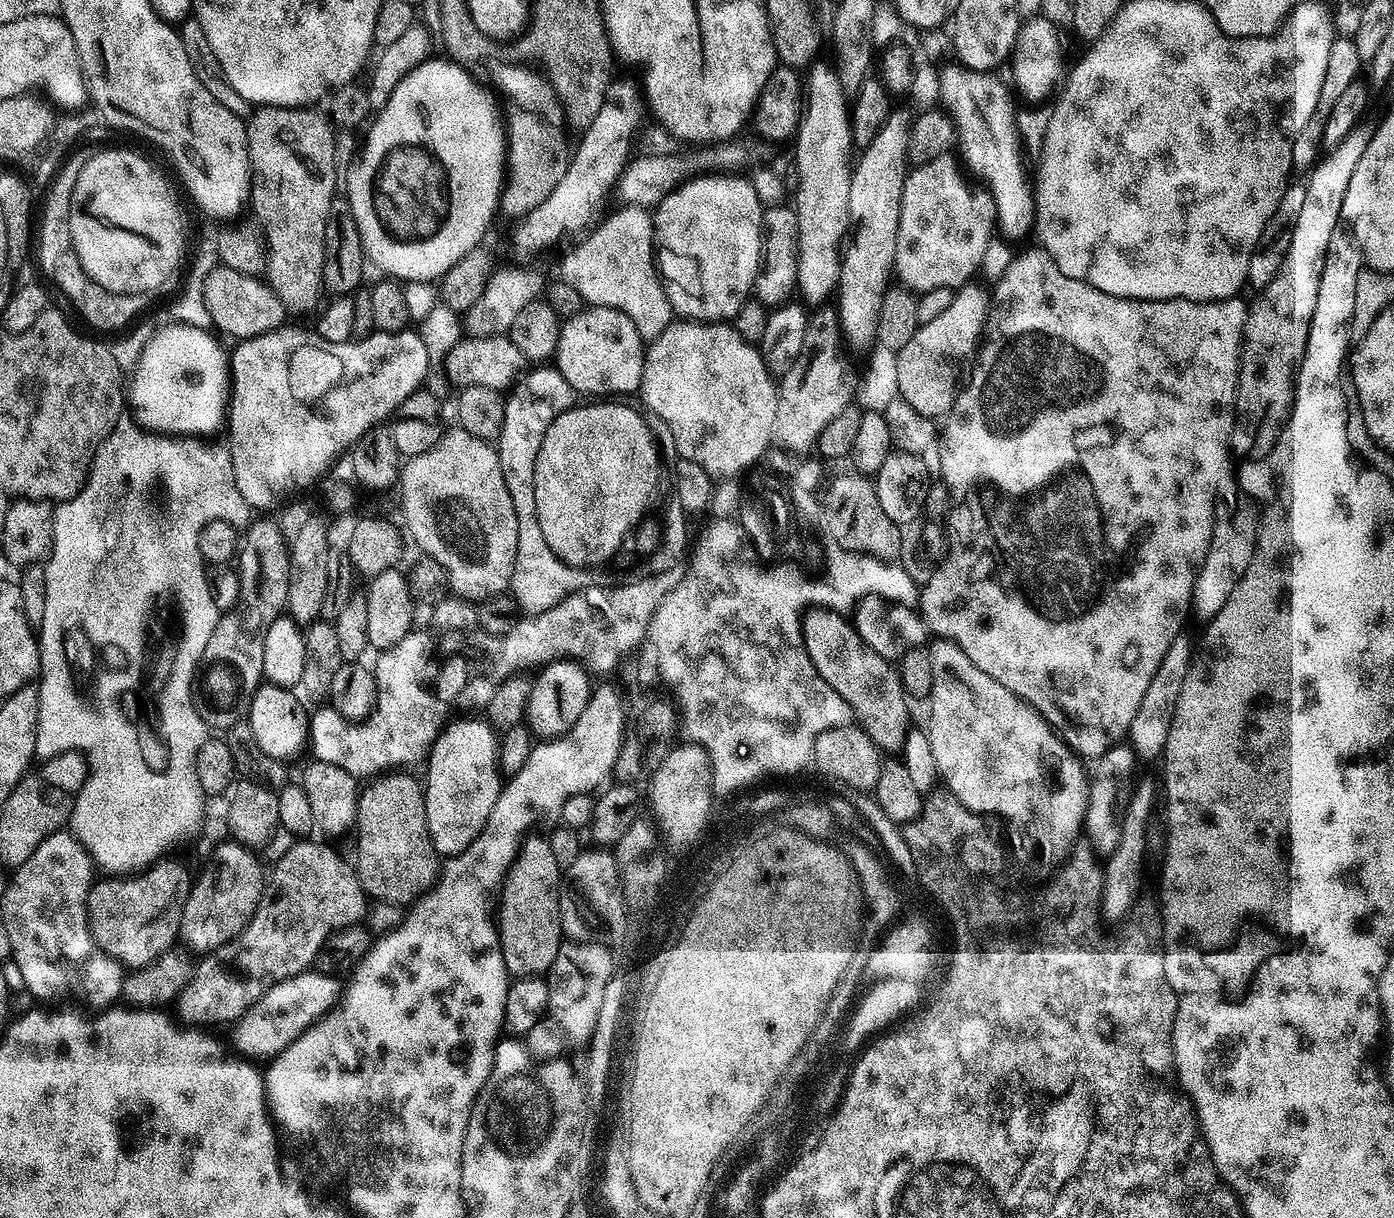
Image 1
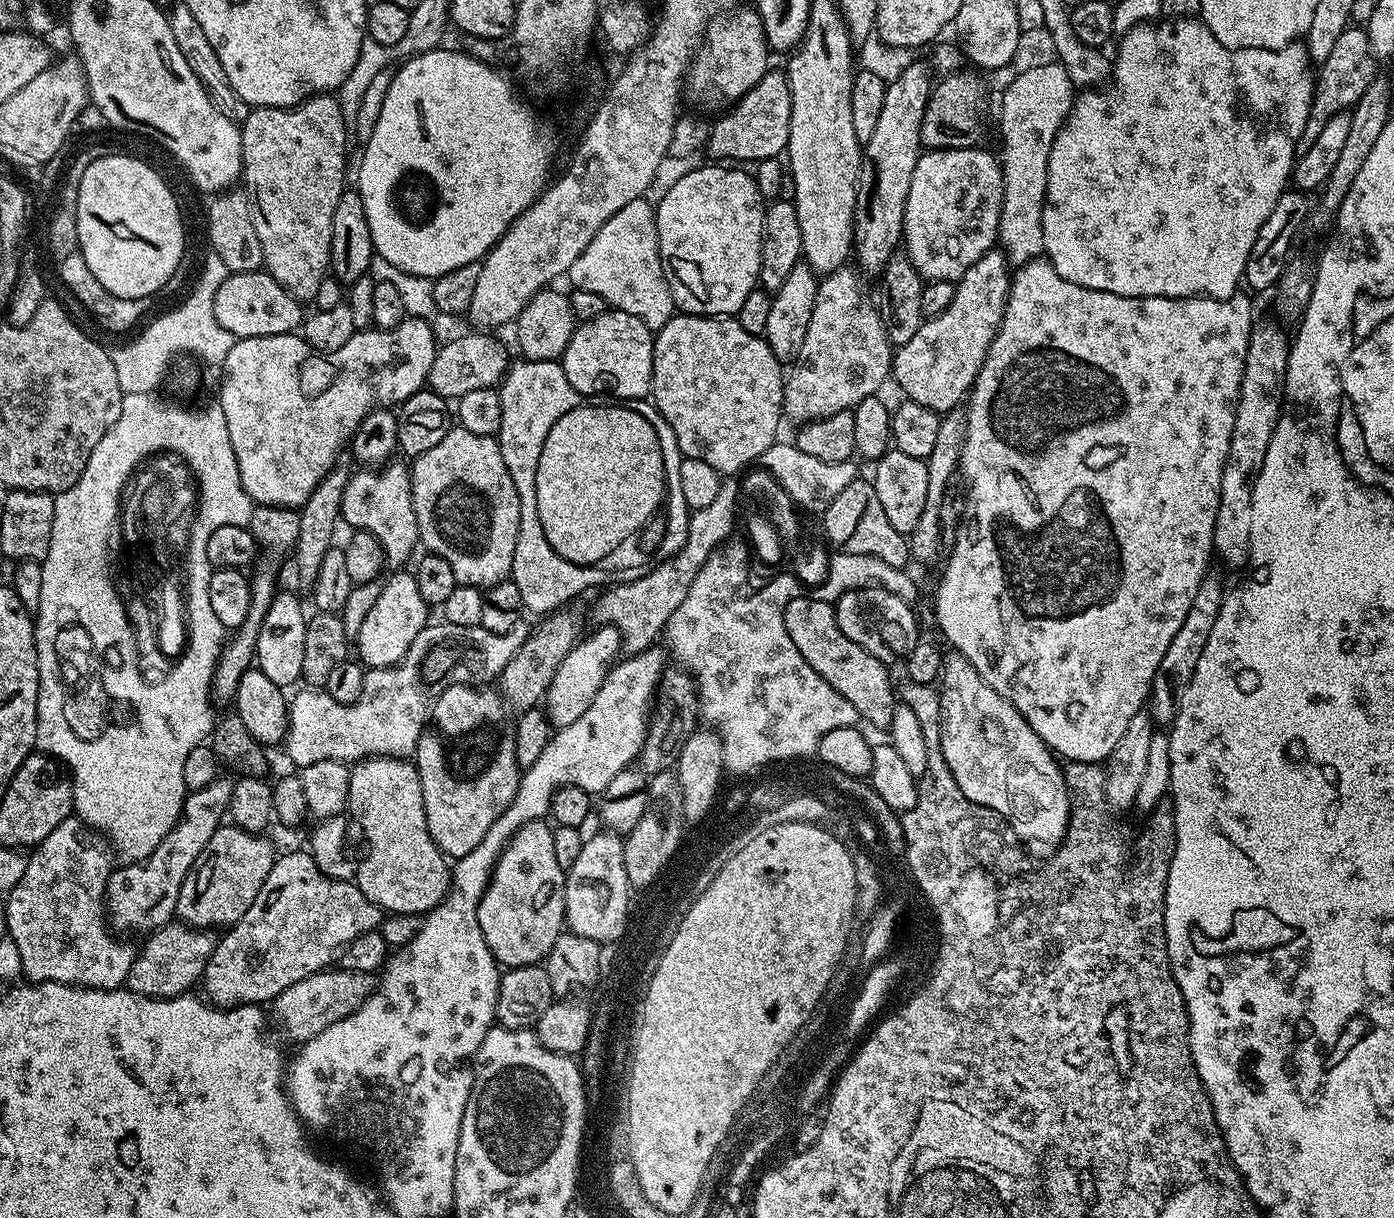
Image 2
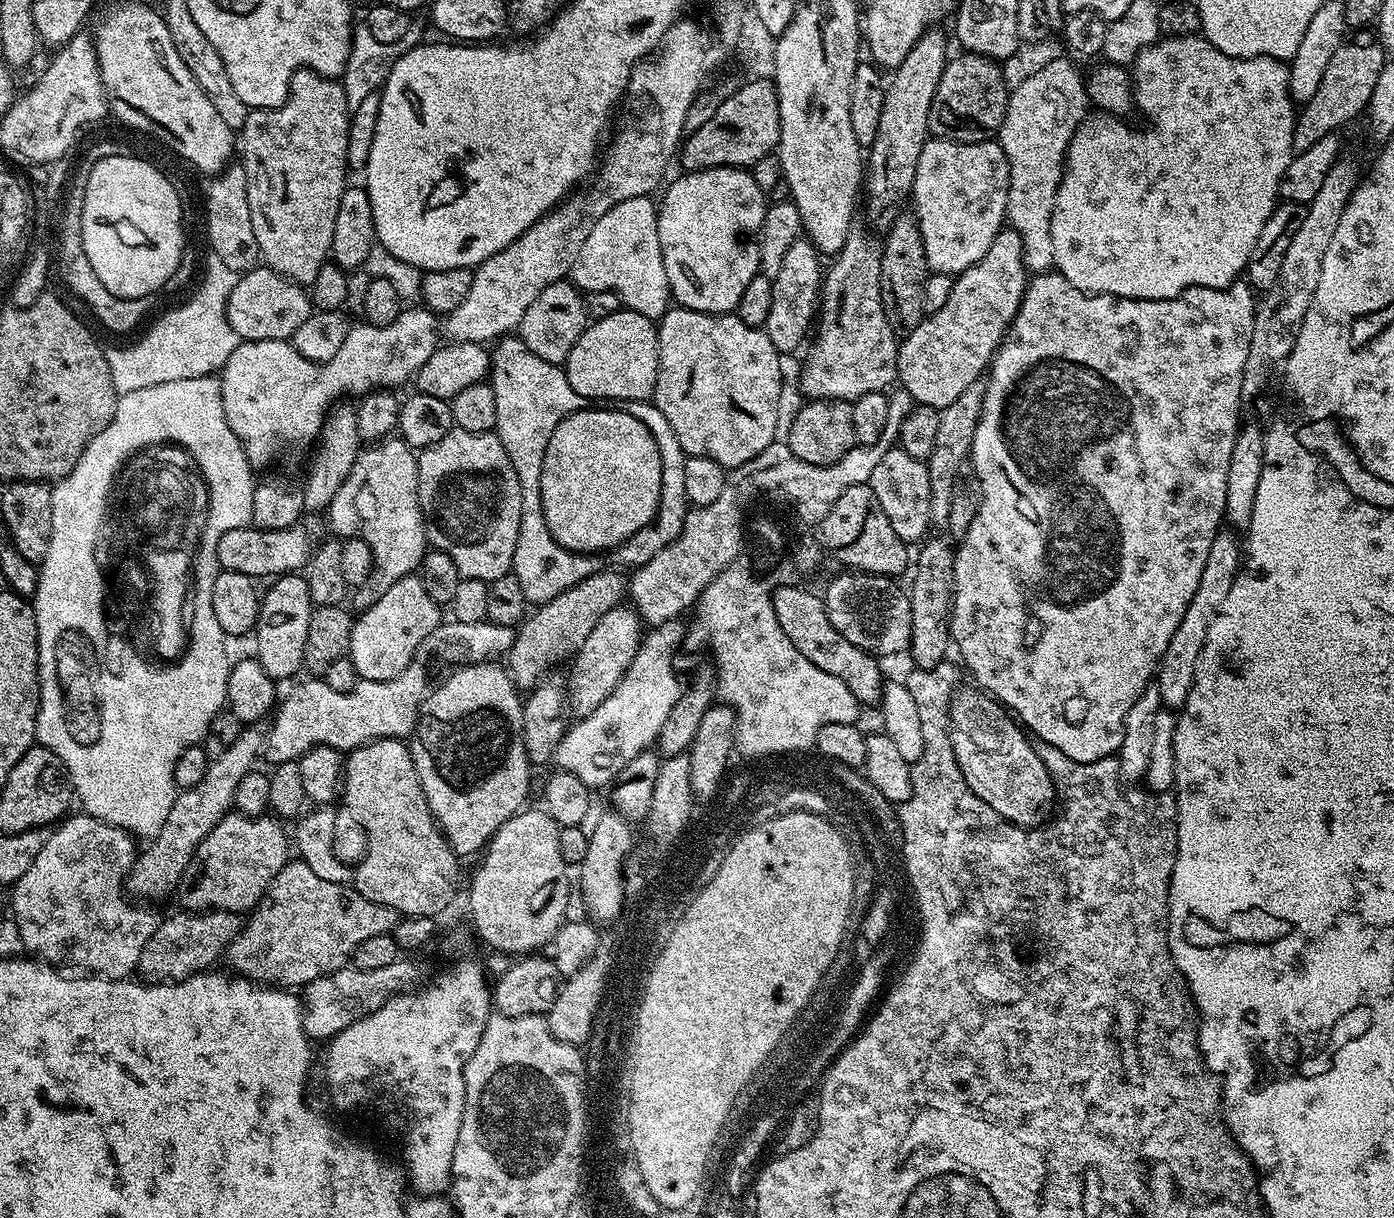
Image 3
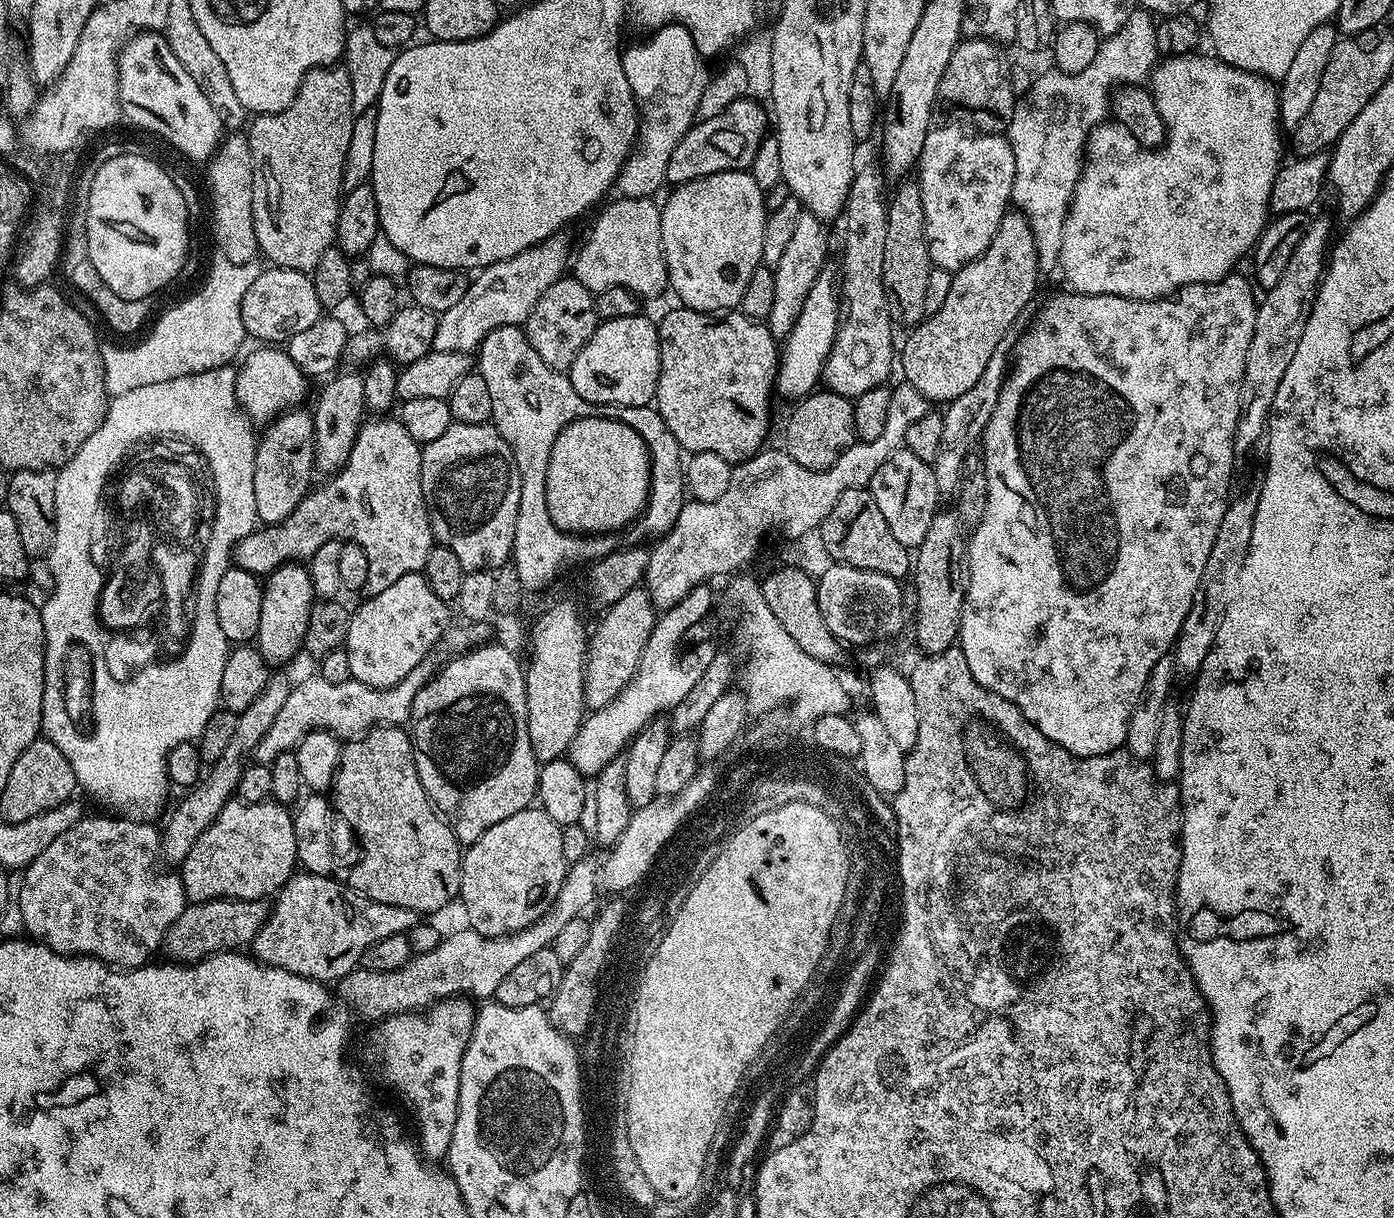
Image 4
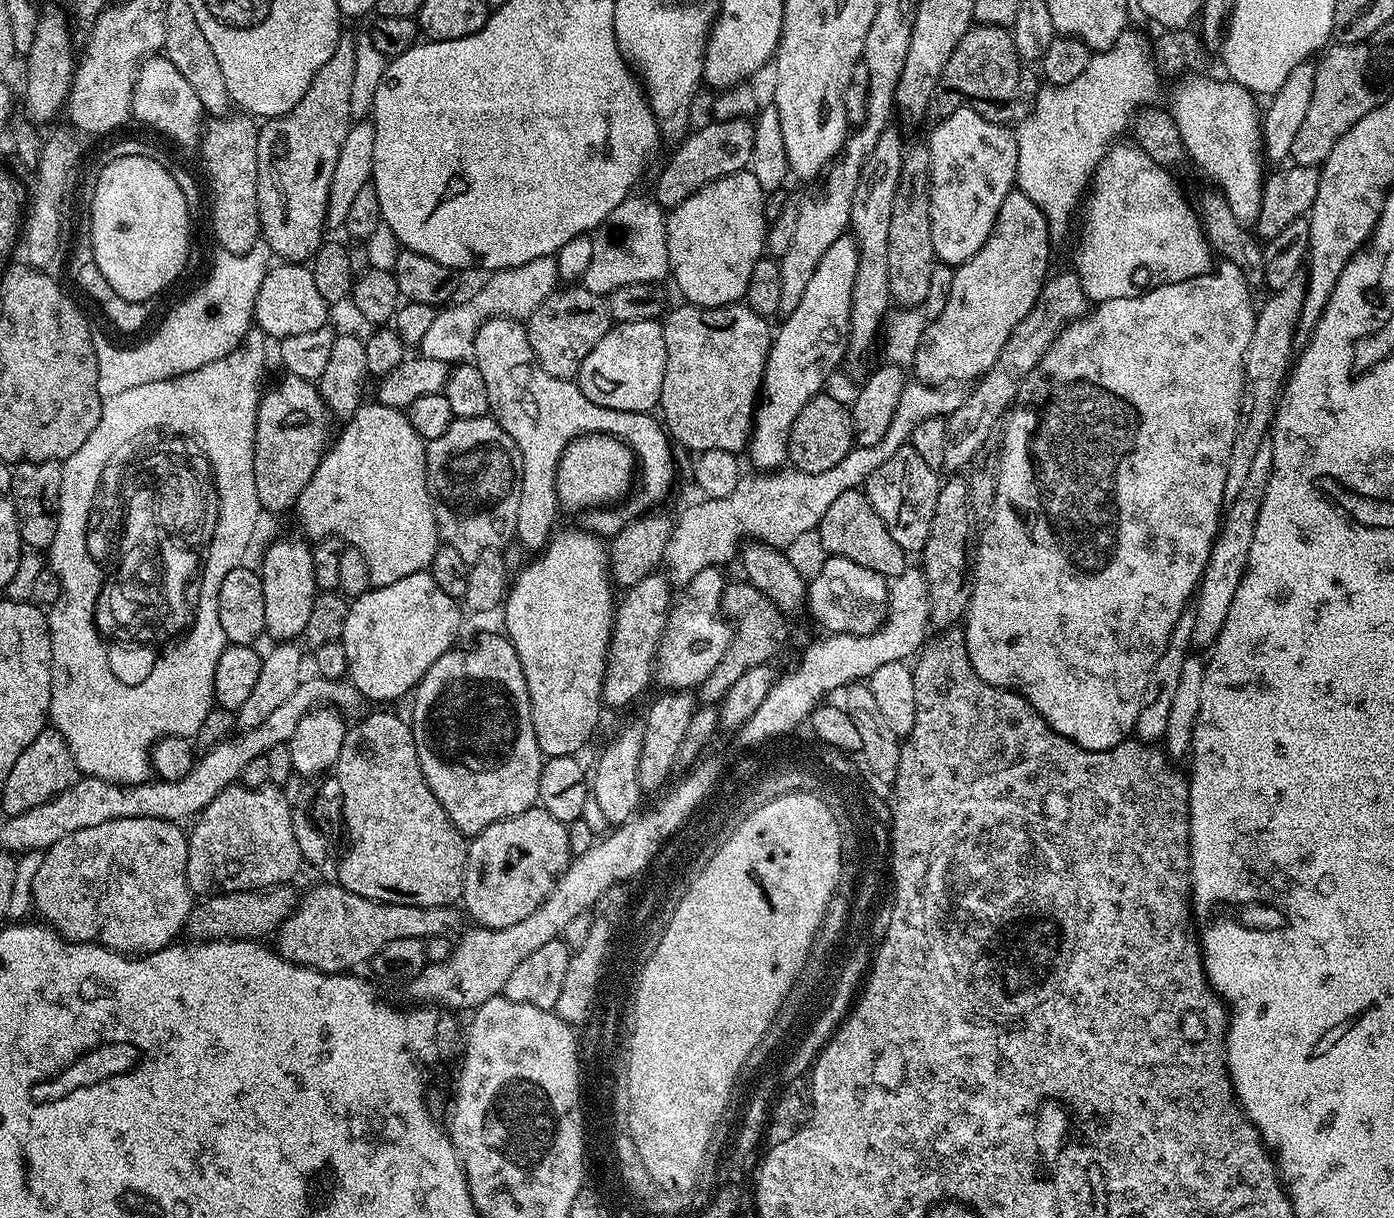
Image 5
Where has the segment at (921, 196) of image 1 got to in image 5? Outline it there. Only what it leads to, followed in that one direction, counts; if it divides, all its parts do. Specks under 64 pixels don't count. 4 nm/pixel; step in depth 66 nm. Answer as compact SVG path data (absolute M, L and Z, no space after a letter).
M956 106L926 137L930 150L932 184L930 194L930 238L937 261L964 264L990 238L998 210L1013 191L1018 170L1016 133L1004 124L995 124L971 106Z

